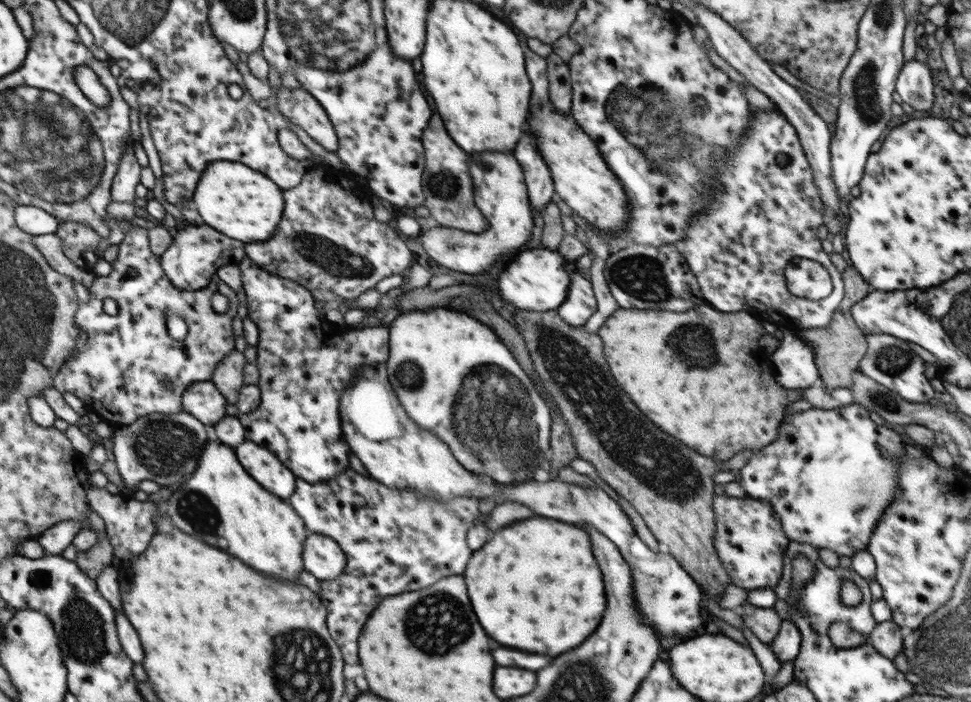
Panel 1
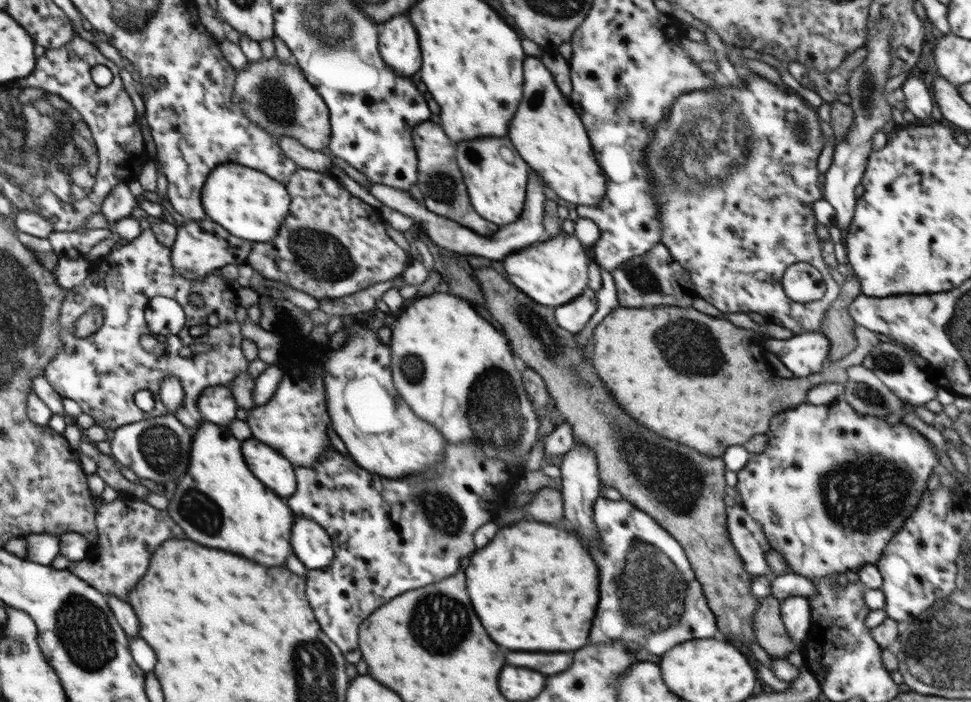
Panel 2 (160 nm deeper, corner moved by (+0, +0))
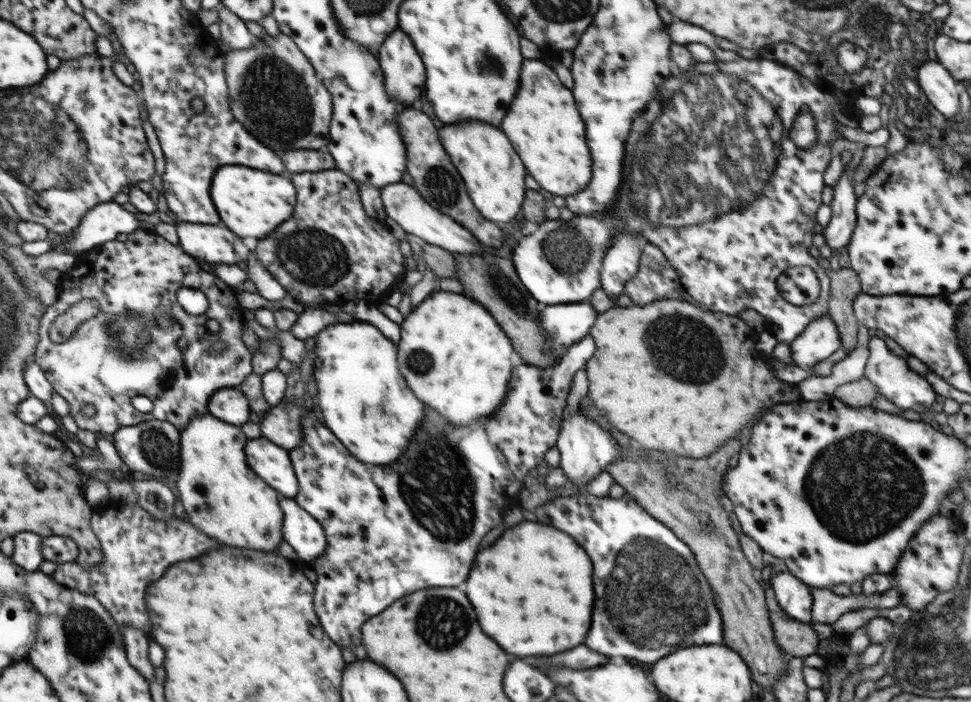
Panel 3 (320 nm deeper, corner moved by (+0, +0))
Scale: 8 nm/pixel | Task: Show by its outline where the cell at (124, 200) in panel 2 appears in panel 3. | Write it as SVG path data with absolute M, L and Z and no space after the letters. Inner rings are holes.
M112 200L90 210L82 218L81 224L74 228L72 236L67 238L67 245L53 250L85 256L101 244L116 239L118 234L129 235L139 226L139 220L132 209Z

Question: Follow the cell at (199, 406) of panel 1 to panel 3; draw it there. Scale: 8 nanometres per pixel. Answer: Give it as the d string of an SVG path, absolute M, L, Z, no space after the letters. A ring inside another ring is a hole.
M221 388L210 397L208 414L227 424L240 427L248 423L250 411L248 400L238 388Z

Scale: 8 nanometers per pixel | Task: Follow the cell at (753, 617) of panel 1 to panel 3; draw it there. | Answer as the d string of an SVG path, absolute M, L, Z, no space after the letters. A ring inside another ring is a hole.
M757 575L759 583L765 589L765 601L769 608L769 617L774 629L776 644L787 657L807 657L818 651L820 640L810 623L790 618L778 604L771 585Z

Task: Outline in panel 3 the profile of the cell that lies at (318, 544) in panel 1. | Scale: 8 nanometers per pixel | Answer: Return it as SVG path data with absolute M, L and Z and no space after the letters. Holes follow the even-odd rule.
M280 496L283 512L282 533L302 564L311 565L326 550L326 534L322 525L294 499Z

